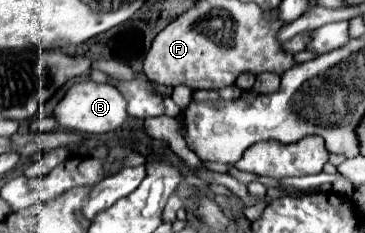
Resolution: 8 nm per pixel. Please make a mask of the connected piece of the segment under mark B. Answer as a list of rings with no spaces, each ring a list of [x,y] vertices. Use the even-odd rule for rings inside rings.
[[[81,80],[75,82],[63,96],[63,100],[55,106],[53,118],[59,124],[59,128],[65,130],[77,130],[77,132],[87,132],[87,134],[105,134],[111,130],[117,130],[125,118],[127,102],[121,96],[121,92],[111,86],[111,84],[97,84],[93,80]]]

